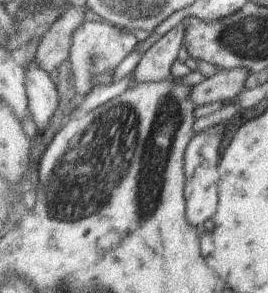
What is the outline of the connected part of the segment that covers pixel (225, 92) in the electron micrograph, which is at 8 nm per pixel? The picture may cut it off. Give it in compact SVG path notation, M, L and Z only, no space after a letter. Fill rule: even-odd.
M246 67L224 69L195 85L192 100L198 106L234 100L245 91L249 74Z

